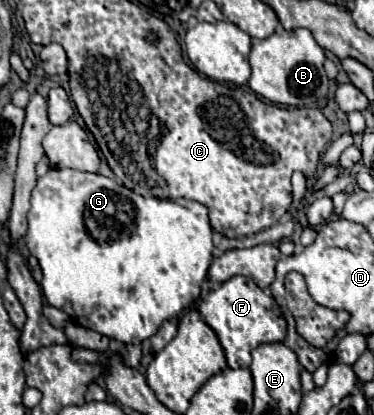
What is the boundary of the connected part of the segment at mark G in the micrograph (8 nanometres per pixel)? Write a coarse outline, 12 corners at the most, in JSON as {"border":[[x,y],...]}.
{"border":[[50,169],[26,245],[72,321],[142,343],[200,295],[198,201]]}

